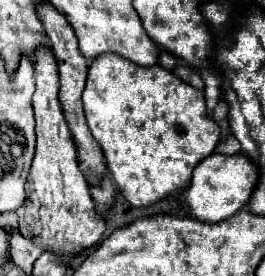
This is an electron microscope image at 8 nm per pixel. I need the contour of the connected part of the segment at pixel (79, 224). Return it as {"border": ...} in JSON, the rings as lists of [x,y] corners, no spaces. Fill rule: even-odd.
{"border":[[[38,47],[34,55],[36,67],[36,93],[32,99],[36,115],[36,155],[32,169],[26,181],[26,203],[18,209],[20,225],[18,229],[26,237],[38,237],[36,243],[56,255],[80,253],[86,247],[92,247],[100,241],[106,223],[104,217],[96,211],[96,203],[90,195],[90,187],[84,175],[78,169],[76,147],[64,119],[58,89],[58,65],[48,47]]]}

